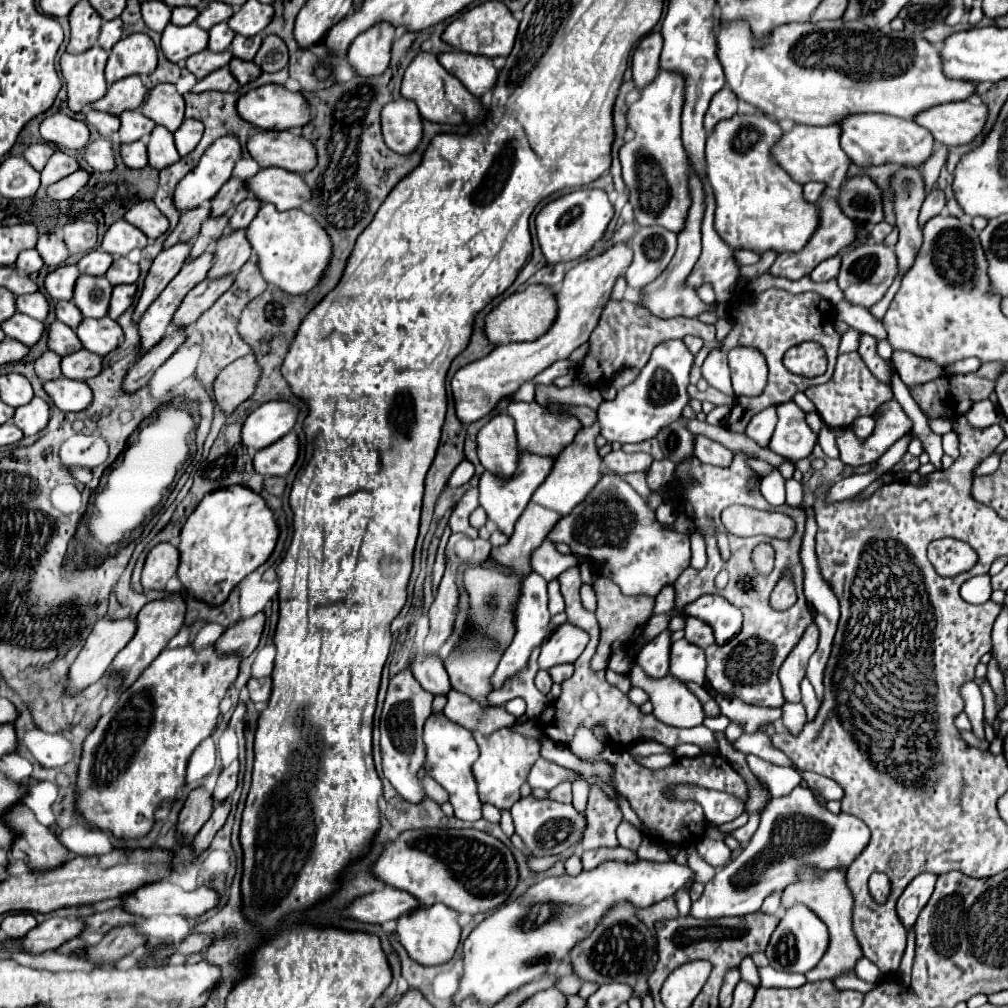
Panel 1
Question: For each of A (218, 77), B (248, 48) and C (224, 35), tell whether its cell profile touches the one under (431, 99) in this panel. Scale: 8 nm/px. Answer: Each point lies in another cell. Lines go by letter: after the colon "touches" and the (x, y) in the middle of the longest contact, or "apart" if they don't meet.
A: apart
B: apart
C: apart

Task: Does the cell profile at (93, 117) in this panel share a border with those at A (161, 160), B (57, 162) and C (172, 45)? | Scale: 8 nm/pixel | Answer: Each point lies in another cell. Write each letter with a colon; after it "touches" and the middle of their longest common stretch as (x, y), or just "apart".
A: apart
B: apart
C: apart

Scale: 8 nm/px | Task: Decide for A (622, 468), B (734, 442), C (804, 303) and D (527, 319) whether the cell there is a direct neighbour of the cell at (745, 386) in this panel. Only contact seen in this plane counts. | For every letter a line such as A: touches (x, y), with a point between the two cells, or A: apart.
A: apart
B: apart
C: touches (766, 367)
D: apart

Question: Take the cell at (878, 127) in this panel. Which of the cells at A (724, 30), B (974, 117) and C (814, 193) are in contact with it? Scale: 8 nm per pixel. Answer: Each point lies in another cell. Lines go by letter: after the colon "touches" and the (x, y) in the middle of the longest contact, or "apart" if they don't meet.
A: touches (875, 113)
B: touches (926, 131)
C: apart

